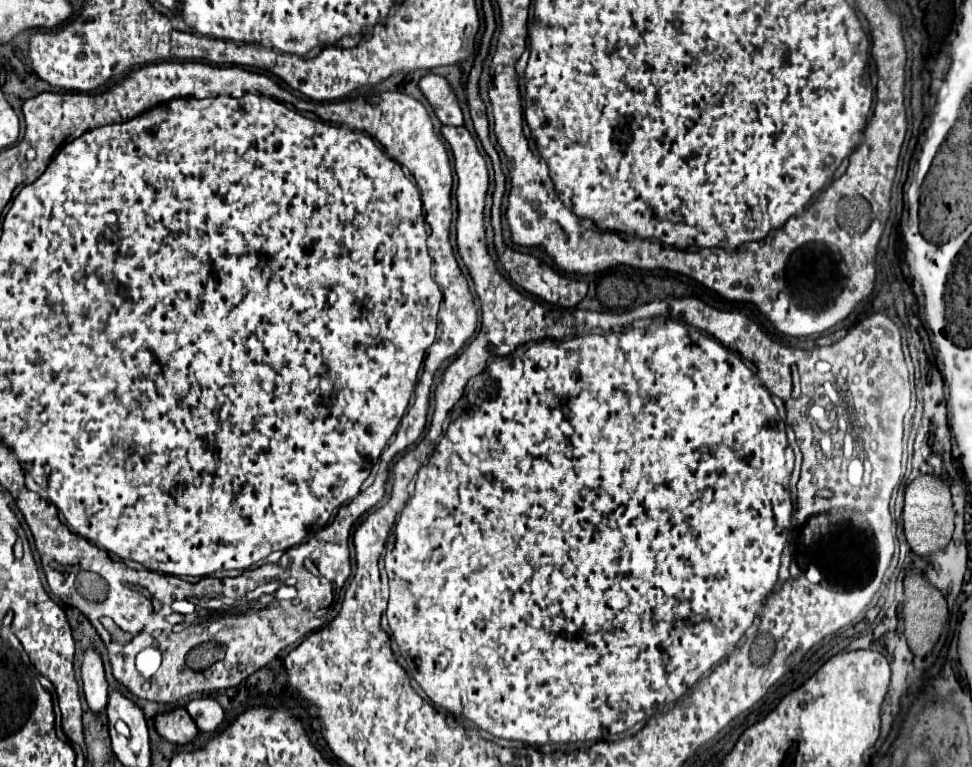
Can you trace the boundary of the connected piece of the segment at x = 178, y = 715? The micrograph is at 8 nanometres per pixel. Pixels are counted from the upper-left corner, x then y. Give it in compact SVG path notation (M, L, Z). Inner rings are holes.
M175 708L155 716L155 730L173 744L187 744L197 736L197 726L185 708Z

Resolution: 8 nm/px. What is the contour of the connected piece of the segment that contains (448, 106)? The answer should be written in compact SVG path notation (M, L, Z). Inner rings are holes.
M427 74L419 80L419 90L429 100L431 108L433 108L435 116L441 120L441 124L451 124L451 126L463 124L463 114L461 114L457 96L445 78Z

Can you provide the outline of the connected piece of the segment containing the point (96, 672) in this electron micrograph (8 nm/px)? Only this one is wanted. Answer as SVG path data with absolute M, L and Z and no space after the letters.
M95 648L85 650L83 666L81 666L81 678L83 678L83 692L85 692L89 708L93 712L101 712L107 704L109 686L107 686L107 680L105 680L103 660L95 652Z

